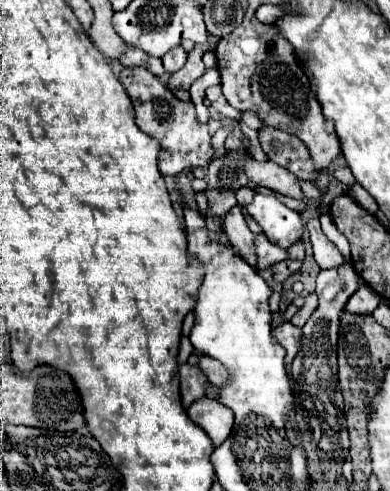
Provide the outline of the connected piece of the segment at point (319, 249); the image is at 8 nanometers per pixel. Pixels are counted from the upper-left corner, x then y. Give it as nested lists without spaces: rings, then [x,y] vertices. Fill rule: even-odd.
[[[311,217],[307,221],[307,231],[311,235],[311,245],[313,245],[313,253],[315,253],[315,261],[319,263],[321,269],[335,269],[343,263],[349,263],[341,253],[339,249],[323,235],[321,231],[321,225],[315,217]]]

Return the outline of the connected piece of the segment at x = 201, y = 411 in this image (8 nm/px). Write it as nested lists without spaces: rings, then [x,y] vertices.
[[[205,397],[201,401],[195,401],[187,409],[187,413],[191,421],[197,423],[209,435],[215,447],[221,445],[233,429],[233,411],[215,399]]]

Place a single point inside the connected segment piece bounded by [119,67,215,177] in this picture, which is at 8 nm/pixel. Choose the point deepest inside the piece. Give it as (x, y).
(185, 143)

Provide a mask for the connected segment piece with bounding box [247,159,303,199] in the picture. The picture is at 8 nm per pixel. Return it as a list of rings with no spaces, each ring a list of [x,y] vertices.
[[[249,159],[247,161],[247,177],[249,177],[249,181],[255,181],[257,185],[263,185],[281,195],[287,195],[293,199],[303,199],[299,179],[289,169],[273,163],[273,161],[259,163],[255,159]]]

